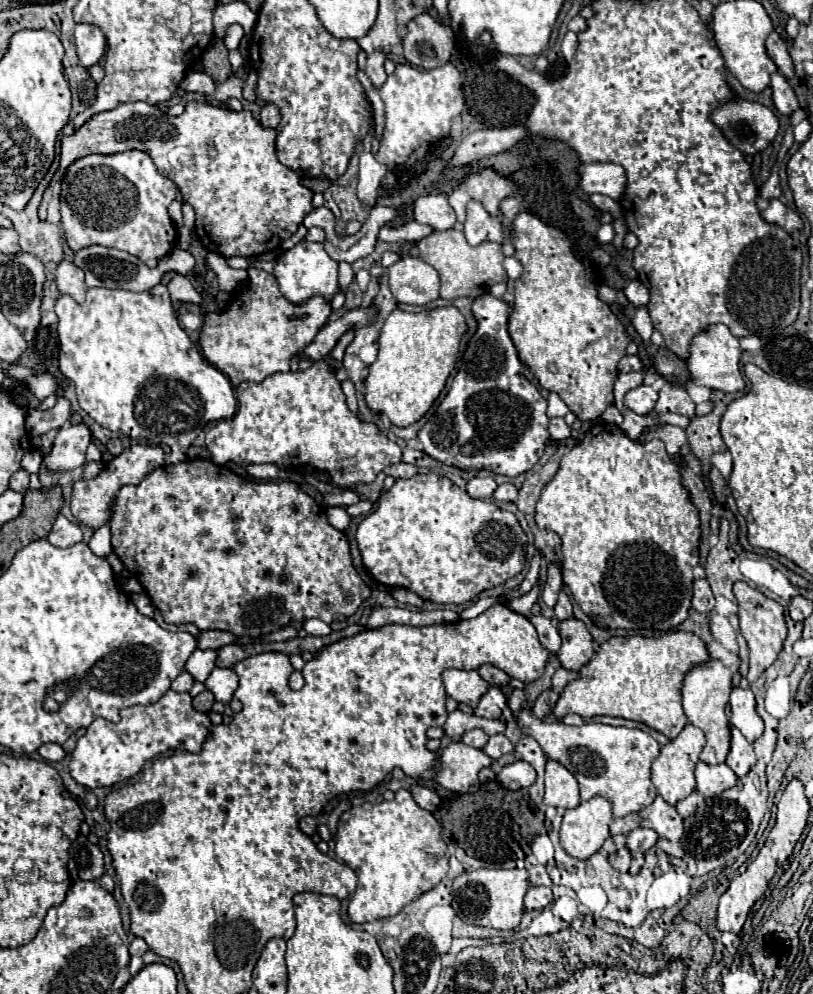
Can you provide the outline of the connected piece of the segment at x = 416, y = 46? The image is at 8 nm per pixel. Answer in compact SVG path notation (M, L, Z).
M422 13L412 19L402 35L404 57L414 67L436 69L448 63L454 49L454 31L438 23L432 15Z

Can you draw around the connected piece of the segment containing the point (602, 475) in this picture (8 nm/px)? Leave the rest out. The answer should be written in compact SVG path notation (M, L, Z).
M596 423L592 425L580 443L572 447L570 453L566 453L560 461L560 469L544 485L538 501L536 501L536 525L540 529L556 531L562 539L562 577L564 583L570 587L574 601L580 605L580 609L602 629L654 629L654 631L670 631L678 627L682 621L688 619L690 611L690 601L692 601L692 569L698 565L698 547L700 547L700 519L698 519L698 509L690 501L690 493L680 485L680 471L678 465L668 457L664 443L660 439L640 443L628 439L620 427L608 425L608 423Z

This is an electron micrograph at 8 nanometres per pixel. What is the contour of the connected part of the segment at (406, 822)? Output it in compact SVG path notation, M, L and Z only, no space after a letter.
M398 789L392 801L364 803L344 811L336 829L336 855L358 875L358 889L348 905L352 923L396 915L412 899L436 887L448 873L442 825L414 801L408 789Z

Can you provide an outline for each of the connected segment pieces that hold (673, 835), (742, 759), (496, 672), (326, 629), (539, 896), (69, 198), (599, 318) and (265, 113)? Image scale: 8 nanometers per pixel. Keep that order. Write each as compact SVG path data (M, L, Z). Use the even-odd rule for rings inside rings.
M660 795L654 799L652 805L640 811L640 817L642 817L642 827L654 829L660 837L668 841L680 841L680 837L684 835L682 817Z
M732 727L732 747L730 747L730 753L726 757L726 765L738 777L744 777L752 769L752 765L756 765L752 745L746 741L746 737L736 727Z
M482 665L478 669L478 673L484 677L486 683L490 683L494 687L500 687L500 685L508 685L510 683L510 677L502 669L498 669L494 665Z
M308 619L303 623L304 630L313 636L321 637L332 633L331 627L320 619Z
M530 887L524 897L524 907L528 911L544 909L552 903L552 889L550 887Z
M132 149L114 155L90 153L88 157L80 157L66 169L60 193L60 213L66 243L72 251L90 245L114 247L130 255L136 255L148 267L156 267L158 261L176 247L176 227L168 215L168 205L174 201L176 193L178 187L168 177L158 173L156 165L144 151Z
M520 213L516 215L516 219L512 221L512 245L514 245L514 257L522 263L524 271L522 275L516 279L516 285L514 285L514 311L510 313L510 319L508 319L508 333L516 345L516 351L518 351L518 357L528 365L528 369L534 373L534 377L540 381L540 385L548 391L556 391L562 401L568 405L568 409L580 419L580 421L592 421L592 419L598 419L604 409L614 401L614 395L612 395L612 389L614 389L614 381L618 377L618 361L626 355L626 345L630 343L630 337L626 335L626 329L624 325L618 321L618 317L612 313L610 305L604 303L602 299L598 299L598 284L600 282L599 273L594 273L594 269L588 267L574 255L572 251L572 229L558 229L558 227L550 227L546 225L544 221L540 221L538 217L530 215L530 213Z
M272 103L262 105L262 125L276 127L278 123L280 123L280 111L276 109L276 105L272 105Z

